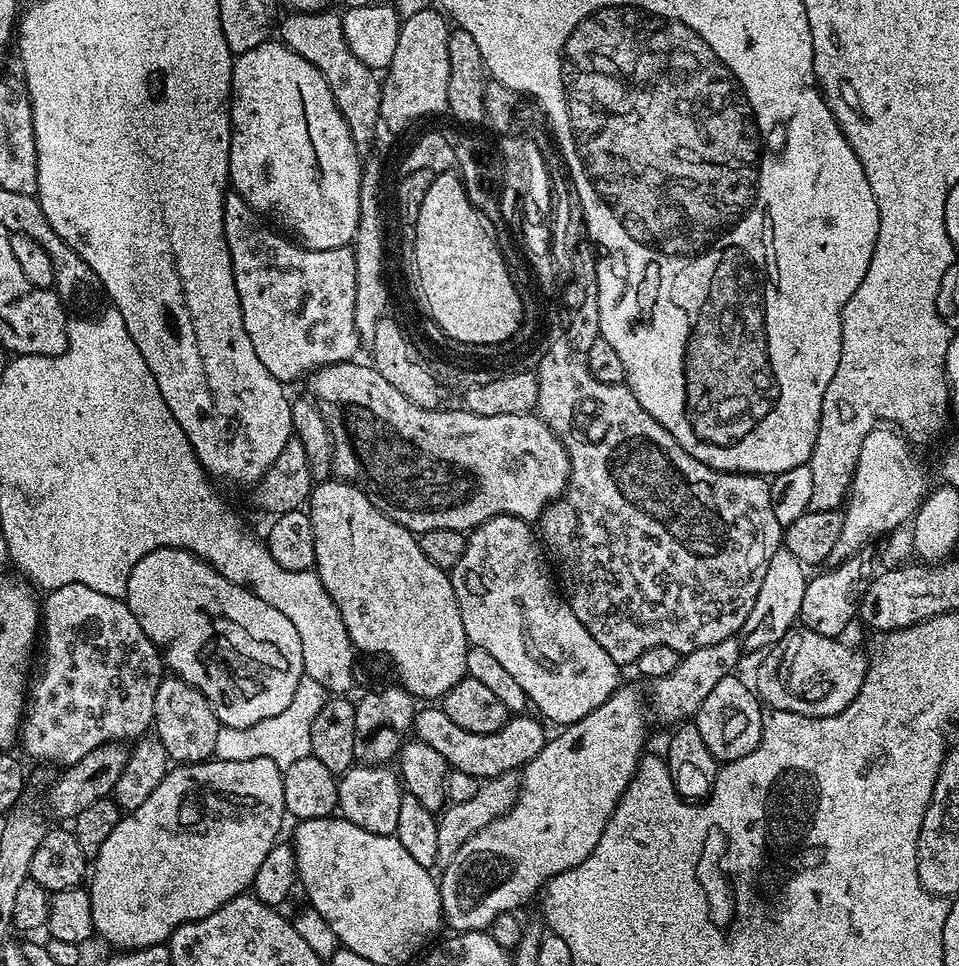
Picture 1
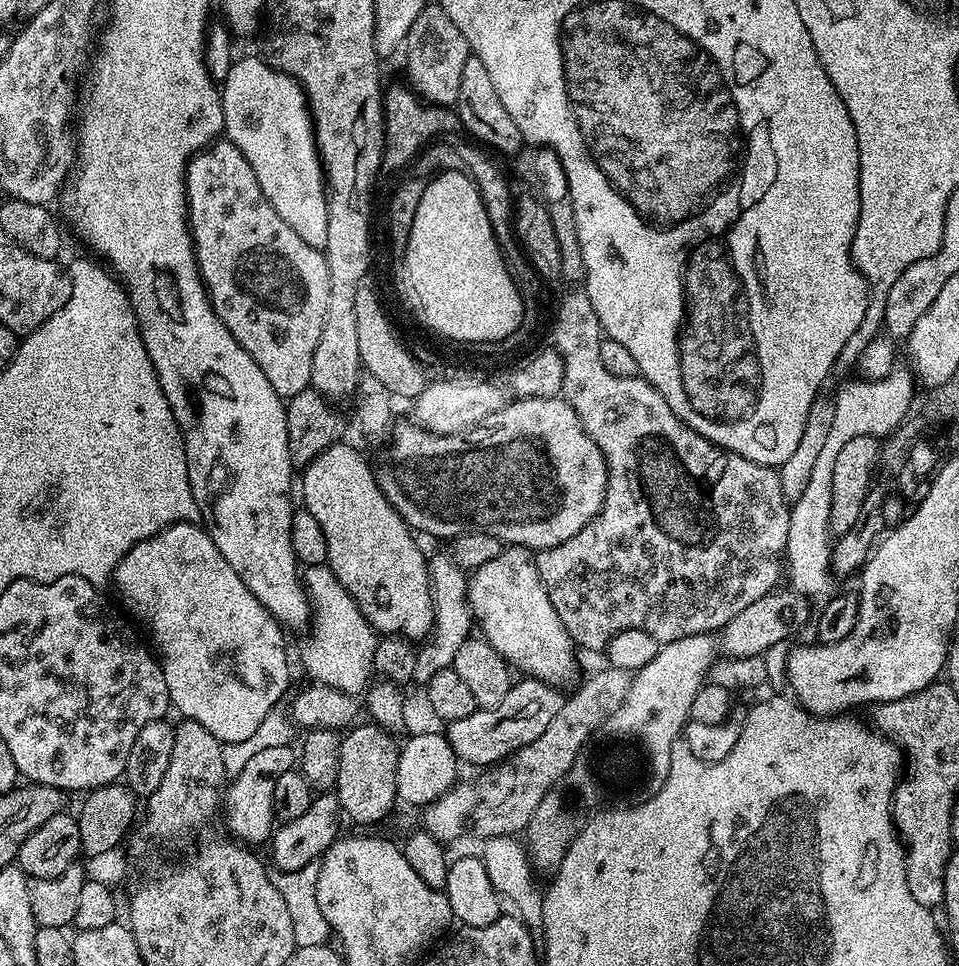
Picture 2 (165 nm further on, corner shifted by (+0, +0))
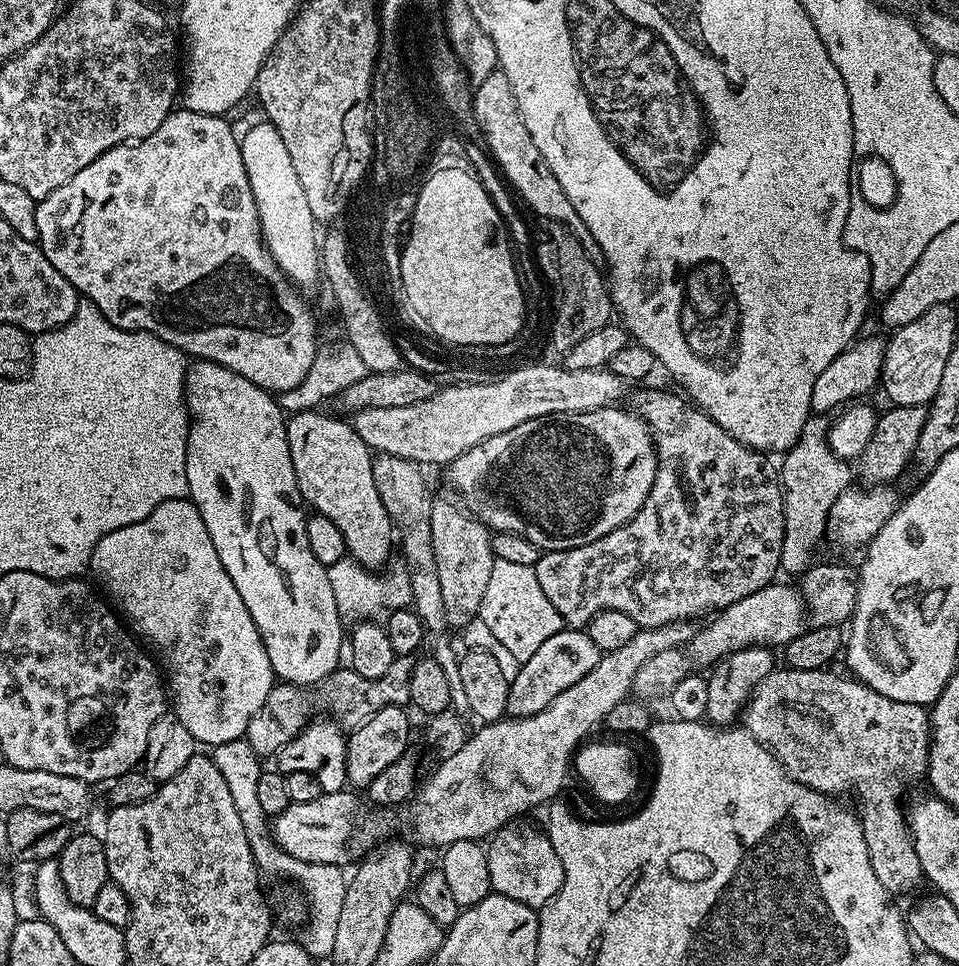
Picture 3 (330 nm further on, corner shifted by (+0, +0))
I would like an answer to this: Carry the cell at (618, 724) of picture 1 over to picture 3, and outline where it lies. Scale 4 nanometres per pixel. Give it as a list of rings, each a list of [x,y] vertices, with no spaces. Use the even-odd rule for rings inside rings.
[[[773,582],[762,590],[721,608],[705,628],[697,627],[686,648],[693,665],[717,664],[726,654],[757,646],[783,646],[806,631],[806,609],[799,587]]]

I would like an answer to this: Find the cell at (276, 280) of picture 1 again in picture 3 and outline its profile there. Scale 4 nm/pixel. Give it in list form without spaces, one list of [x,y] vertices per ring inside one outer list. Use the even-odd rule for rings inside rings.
[[[180,106],[169,114],[166,122],[162,122],[162,126],[158,126],[158,130],[154,130],[154,134],[150,134],[141,140],[119,144],[110,150],[106,150],[101,156],[94,158],[94,162],[90,162],[90,166],[82,166],[82,170],[78,170],[78,174],[74,174],[74,178],[70,178],[70,182],[66,182],[66,186],[58,186],[58,190],[50,190],[50,194],[46,194],[46,198],[39,200],[36,205],[38,238],[35,243],[40,245],[40,248],[46,254],[46,258],[50,258],[50,266],[54,266],[54,270],[58,270],[58,274],[62,274],[76,287],[77,293],[83,299],[91,300],[94,306],[98,306],[98,310],[103,316],[111,324],[121,328],[122,331],[149,332],[154,334],[158,338],[162,338],[162,342],[166,342],[170,346],[174,346],[178,351],[183,352],[185,357],[195,358],[196,360],[209,360],[215,364],[221,364],[230,370],[234,370],[234,374],[242,374],[242,378],[254,382],[254,386],[264,388],[267,392],[273,394],[279,394],[286,390],[292,390],[294,386],[298,386],[298,382],[302,382],[302,378],[306,378],[306,374],[310,374],[310,366],[314,363],[314,358],[318,351],[318,345],[316,345],[316,320],[312,317],[312,312],[308,309],[307,302],[296,293],[299,291],[294,287],[292,281],[280,271],[279,266],[274,262],[274,258],[268,252],[267,246],[264,245],[264,235],[260,232],[258,206],[254,202],[254,190],[250,190],[250,178],[246,174],[246,166],[242,163],[240,142],[237,133],[232,133],[232,128],[227,124],[226,120],[223,115],[211,116],[210,114],[191,112],[188,108]]]

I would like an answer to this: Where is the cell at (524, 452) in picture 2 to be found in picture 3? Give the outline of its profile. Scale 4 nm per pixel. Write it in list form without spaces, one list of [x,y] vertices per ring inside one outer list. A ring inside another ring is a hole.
[[[613,406],[534,418],[476,444],[447,465],[448,480],[460,491],[467,511],[493,533],[522,534],[544,552],[561,552],[594,542],[622,526],[646,502],[656,477],[652,429],[635,411]]]

